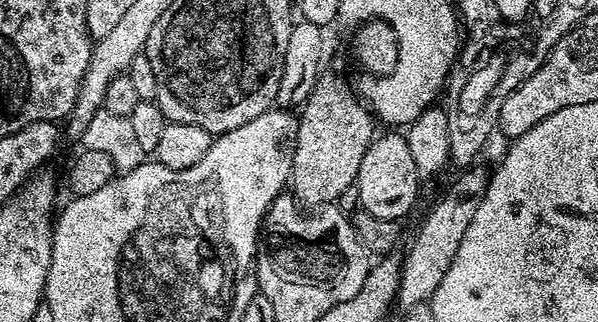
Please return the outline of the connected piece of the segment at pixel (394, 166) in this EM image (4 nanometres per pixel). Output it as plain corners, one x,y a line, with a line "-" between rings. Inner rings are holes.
390,130
387,136
375,135
368,146
364,158
360,158
360,170
356,181
360,190
360,206
373,214
375,218
388,218
399,222
414,208
418,200
418,171
416,161
412,158
412,150
408,150
405,135

